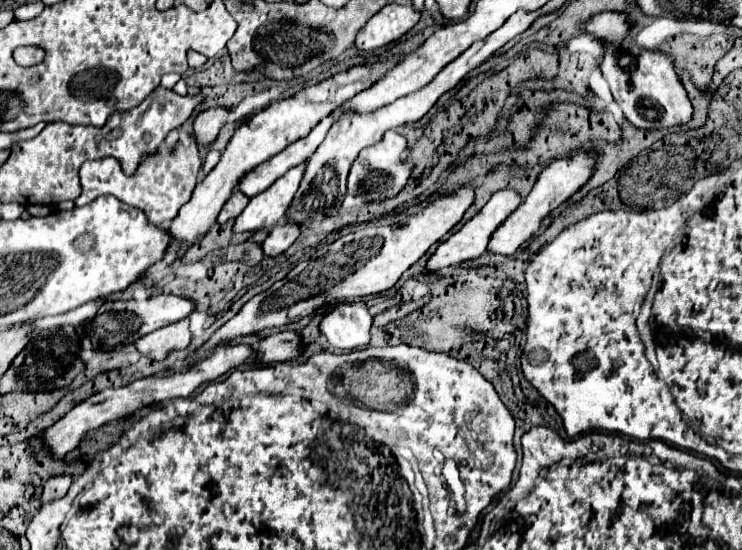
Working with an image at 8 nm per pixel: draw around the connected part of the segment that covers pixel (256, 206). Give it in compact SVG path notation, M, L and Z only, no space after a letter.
M304 163L292 167L286 175L276 179L270 185L270 189L252 197L246 209L236 217L234 231L242 233L242 231L270 229L274 223L278 223L286 215L294 199L294 193L298 191L298 185L304 175L304 167L306 167Z

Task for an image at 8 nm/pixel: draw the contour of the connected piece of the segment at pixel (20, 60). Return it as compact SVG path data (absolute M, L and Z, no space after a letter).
M20 47L14 53L14 59L18 65L36 65L38 61L42 61L44 51L40 49L32 49L32 47Z

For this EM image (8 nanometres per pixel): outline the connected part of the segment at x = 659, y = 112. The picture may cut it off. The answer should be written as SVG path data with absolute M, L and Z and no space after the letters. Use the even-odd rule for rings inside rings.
M602 11L590 15L582 25L582 31L604 43L604 55L600 61L600 71L610 85L610 91L624 111L624 117L640 129L666 129L676 127L692 117L692 105L680 83L678 73L670 57L662 51L646 51L626 41L630 37L634 23L628 13L622 11ZM620 41L624 41L620 45Z

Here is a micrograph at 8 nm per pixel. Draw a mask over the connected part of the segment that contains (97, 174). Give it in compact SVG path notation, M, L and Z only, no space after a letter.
M182 143L176 145L174 153L156 153L140 165L136 175L126 177L120 169L120 163L112 157L100 159L100 161L86 161L80 169L80 179L82 179L82 195L74 201L76 207L88 205L94 197L100 195L114 195L120 201L124 201L130 207L142 209L152 223L158 225L170 225L172 219L178 215L180 207L190 199L194 187L196 187L196 177L200 169L200 157L198 157L198 147L192 143L190 147L184 147Z

